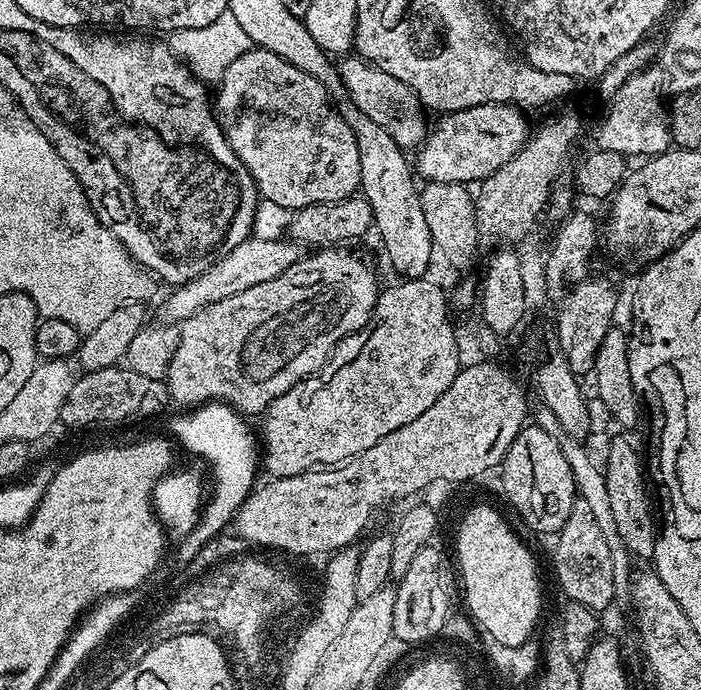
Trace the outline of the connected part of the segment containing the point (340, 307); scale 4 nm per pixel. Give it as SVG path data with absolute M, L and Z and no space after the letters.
M344 246L321 247L319 250L313 251L316 252L313 256L305 255L296 260L294 266L290 266L290 270L278 274L278 278L270 278L270 282L258 282L258 286L250 286L250 290L242 290L242 294L230 294L230 298L222 298L222 302L214 302L210 306L198 310L198 314L183 320L179 325L178 350L174 350L174 358L170 358L170 366L168 367L167 395L172 395L173 402L182 404L178 406L183 406L185 409L193 409L197 405L211 404L212 401L216 401L219 404L228 404L234 411L243 414L245 417L251 418L250 416L256 415L259 417L267 412L270 402L274 402L274 398L286 394L286 390L290 390L299 380L305 380L307 376L319 373L320 369L328 363L332 351L344 337L369 324L372 319L372 311L376 305L378 287L376 288L376 276L372 273L371 266L366 261L360 260L358 253L347 252L348 250Z

